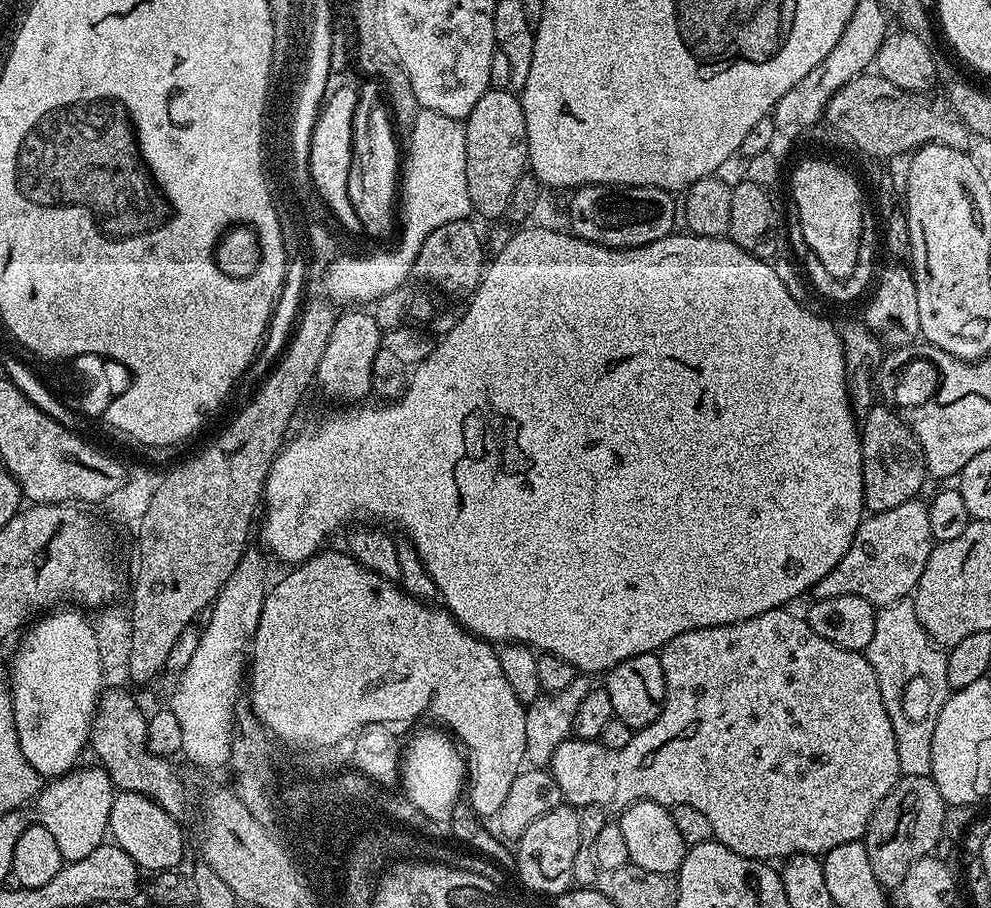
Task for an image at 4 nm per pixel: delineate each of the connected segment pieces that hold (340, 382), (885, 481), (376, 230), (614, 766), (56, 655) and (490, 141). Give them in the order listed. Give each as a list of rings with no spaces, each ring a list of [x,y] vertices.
[[[348,310],[345,314],[337,315],[336,325],[333,333],[330,334],[328,343],[326,343],[325,353],[322,354],[321,360],[318,362],[318,368],[315,375],[315,383],[326,395],[332,400],[356,400],[352,402],[360,402],[365,399],[366,394],[369,395],[372,389],[372,367],[374,366],[375,354],[378,353],[378,346],[382,331],[375,320],[373,313],[368,310]]]
[[[873,403],[862,420],[860,432],[862,446],[862,478],[864,479],[864,507],[869,513],[885,512],[902,502],[910,502],[921,495],[924,479],[929,479],[924,464],[923,448],[912,432],[907,419],[895,416],[886,405]]]
[[[376,82],[359,85],[352,123],[352,161],[350,162],[350,202],[354,202],[354,214],[358,214],[358,222],[363,235],[373,236],[376,240],[384,240],[392,232],[392,227],[397,227],[398,216],[392,211],[398,208],[398,156],[396,160],[396,136],[394,121],[386,103],[385,93],[381,85]]]
[[[775,608],[737,624],[723,624],[717,628],[695,628],[666,642],[658,653],[664,671],[666,696],[658,718],[650,722],[650,726],[635,729],[630,742],[626,742],[622,750],[610,750],[596,740],[577,738],[563,740],[558,750],[554,750],[550,771],[562,790],[564,800],[577,809],[597,804],[605,810],[623,810],[640,800],[654,800],[657,804],[665,806],[695,806],[701,814],[706,814],[706,819],[712,827],[712,835],[719,843],[746,858],[765,862],[776,862],[776,859],[779,861],[781,858],[796,856],[799,852],[820,856],[834,850],[834,846],[842,846],[855,840],[863,841],[864,831],[868,828],[874,810],[886,798],[886,794],[890,794],[890,790],[902,775],[894,727],[891,726],[890,715],[883,705],[878,678],[875,677],[866,656],[834,646],[834,642],[814,634],[803,615],[795,616],[788,611],[792,610]]]
[[[64,606],[41,615],[23,633],[24,641],[10,663],[12,717],[18,742],[26,762],[42,778],[63,776],[77,767],[76,759],[89,747],[92,719],[105,687],[105,661],[92,645],[92,632],[78,622],[78,611],[69,610]]]
[[[492,88],[470,110],[468,119],[463,121],[466,134],[466,190],[472,203],[473,213],[488,220],[503,217],[508,211],[514,190],[518,186],[518,178],[526,175],[528,168],[528,139],[526,138],[526,118],[520,105],[517,93],[503,88]]]

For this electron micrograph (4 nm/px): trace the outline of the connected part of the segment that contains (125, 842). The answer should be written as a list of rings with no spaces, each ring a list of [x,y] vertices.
[[[117,791],[113,798],[113,808],[110,810],[108,827],[110,829],[111,839],[130,858],[135,862],[137,868],[149,870],[152,874],[167,872],[169,870],[179,869],[180,859],[184,856],[184,836],[180,833],[177,817],[171,816],[156,801],[148,796],[143,796],[141,792],[122,792]]]

